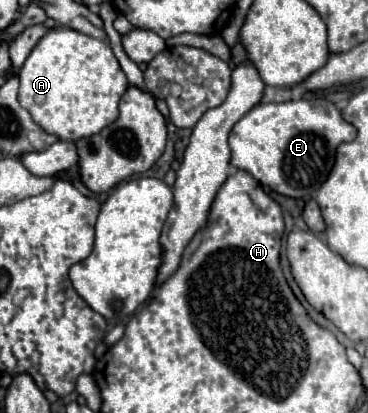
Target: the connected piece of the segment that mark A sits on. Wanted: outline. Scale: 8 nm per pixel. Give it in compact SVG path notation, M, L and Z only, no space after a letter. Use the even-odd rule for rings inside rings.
M55 26L33 48L19 72L19 104L45 132L61 140L89 138L115 122L119 100L127 90L127 76L121 70L111 46L73 28Z

